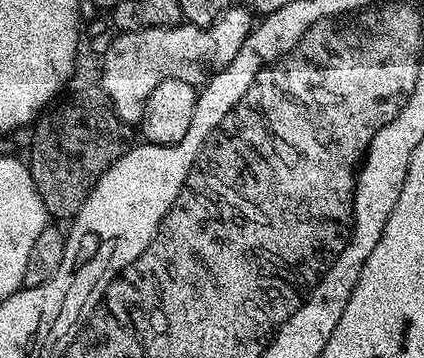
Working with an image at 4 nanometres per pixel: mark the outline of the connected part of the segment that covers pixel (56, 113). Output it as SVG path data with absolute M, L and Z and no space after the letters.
M98 85L62 98L40 113L30 131L29 169L48 215L71 220L91 195L97 176L128 149L129 126L120 120L109 96Z

